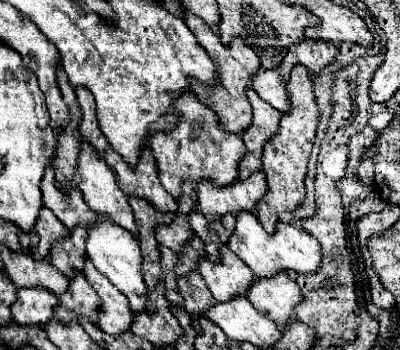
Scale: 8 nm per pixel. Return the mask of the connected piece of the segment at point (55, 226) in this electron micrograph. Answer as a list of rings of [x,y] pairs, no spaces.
[[[44,206],[40,216],[38,216],[38,222],[36,222],[36,232],[40,236],[40,244],[36,248],[36,260],[38,258],[48,258],[48,250],[52,250],[52,242],[56,242],[56,238],[62,238],[64,234],[68,234],[66,226],[60,224],[60,220],[54,218],[54,214],[50,214],[50,210]]]

